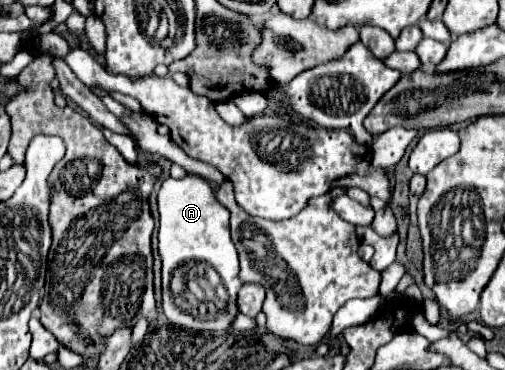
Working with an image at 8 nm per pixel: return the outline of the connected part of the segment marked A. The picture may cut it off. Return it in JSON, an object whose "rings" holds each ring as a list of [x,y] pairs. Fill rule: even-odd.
{"rings":[[[188,174],[180,180],[174,178],[166,178],[162,182],[162,188],[158,192],[158,212],[160,212],[160,230],[158,230],[158,252],[162,258],[162,312],[164,316],[170,320],[172,326],[176,328],[186,328],[186,330],[210,330],[210,332],[218,332],[218,330],[228,330],[234,322],[234,318],[238,316],[238,290],[242,288],[242,280],[238,276],[240,268],[238,268],[238,252],[234,248],[234,242],[230,238],[230,226],[228,226],[228,218],[230,212],[216,200],[210,184],[194,174]],[[186,262],[206,262],[210,264],[214,270],[218,270],[218,274],[224,280],[224,286],[230,294],[230,302],[228,302],[228,310],[224,314],[230,316],[216,316],[214,322],[202,322],[202,318],[192,318],[190,314],[184,314],[172,298],[170,292],[170,278],[172,272]]]}

